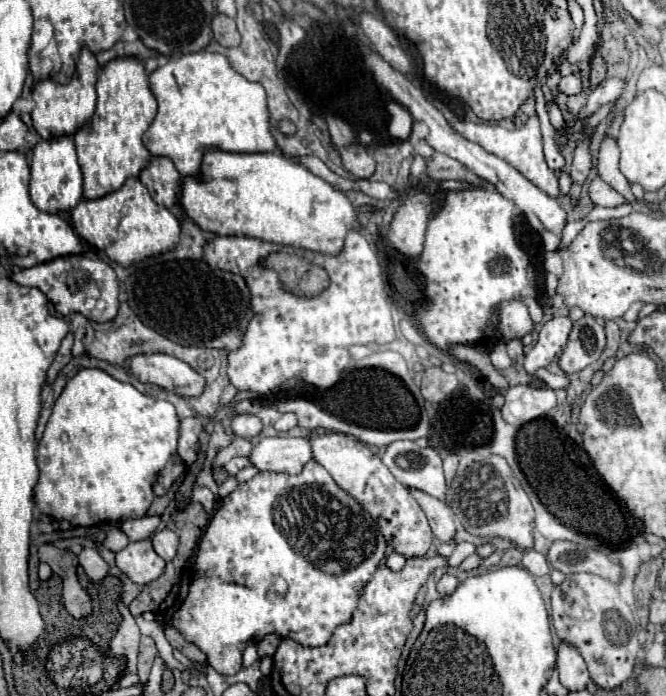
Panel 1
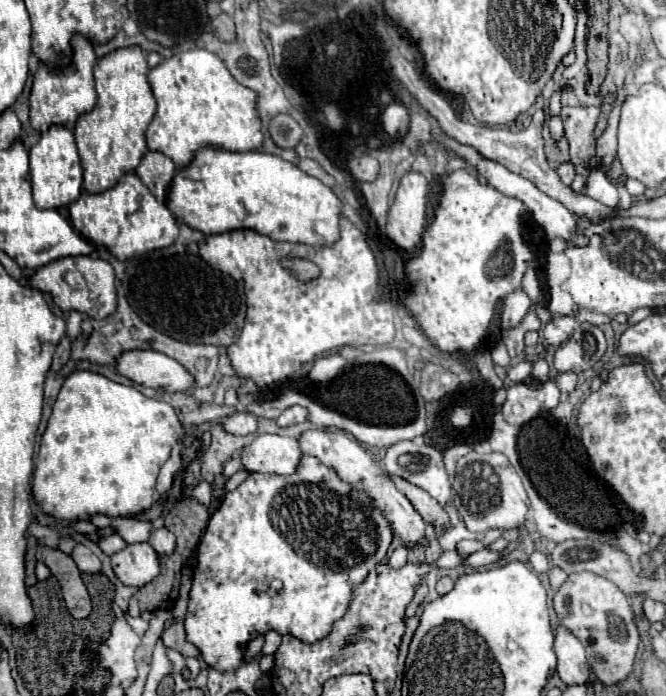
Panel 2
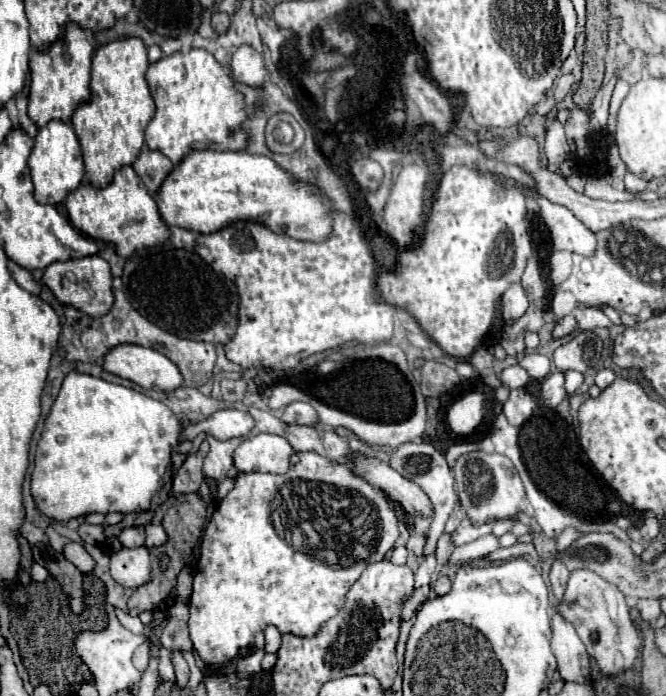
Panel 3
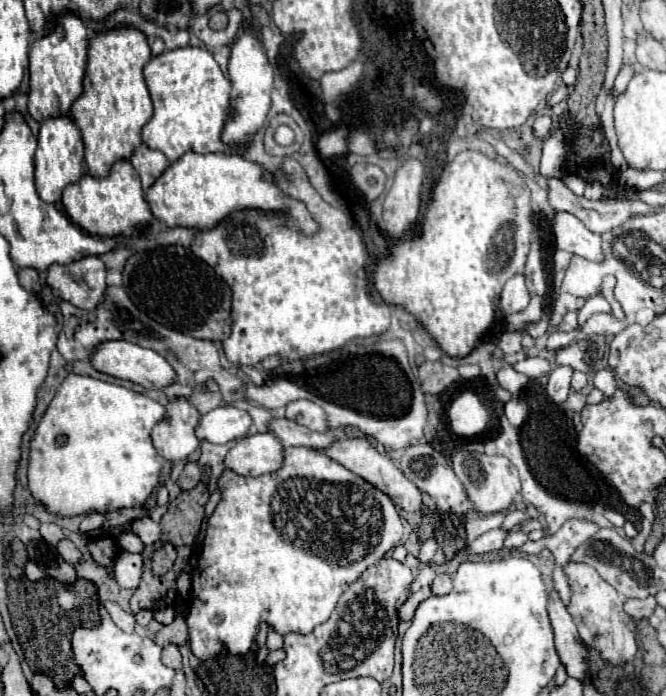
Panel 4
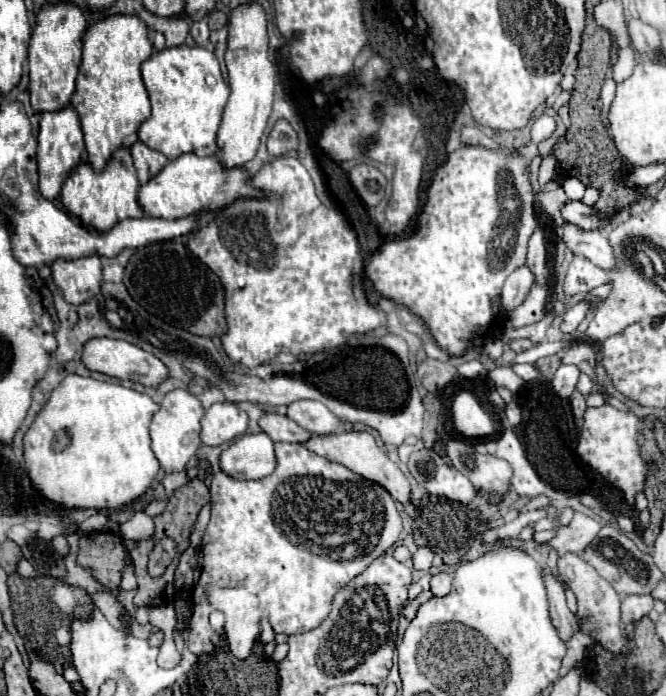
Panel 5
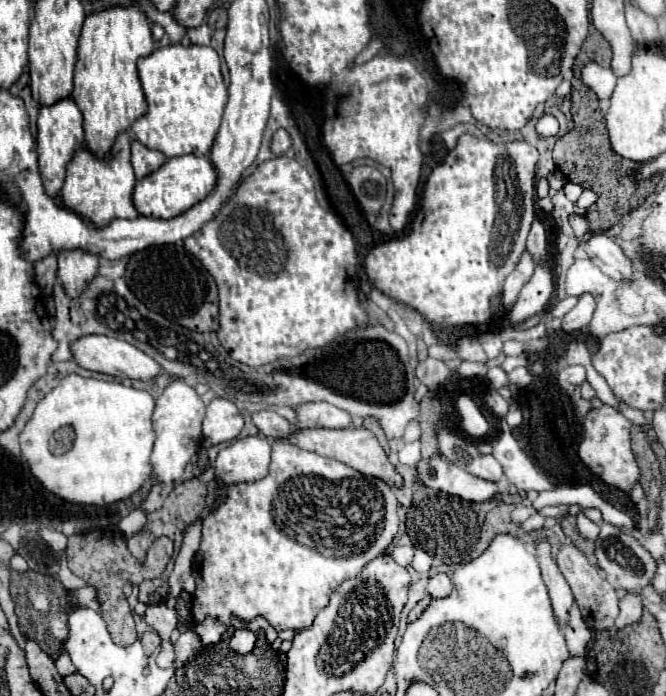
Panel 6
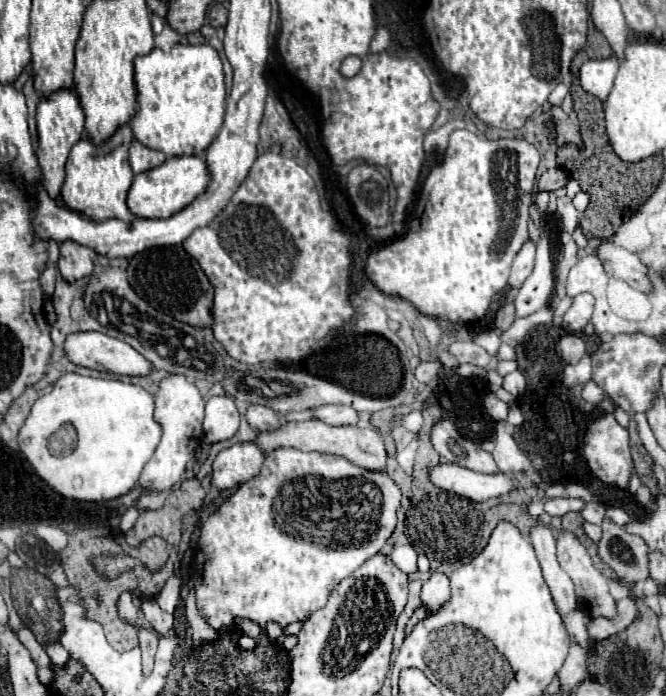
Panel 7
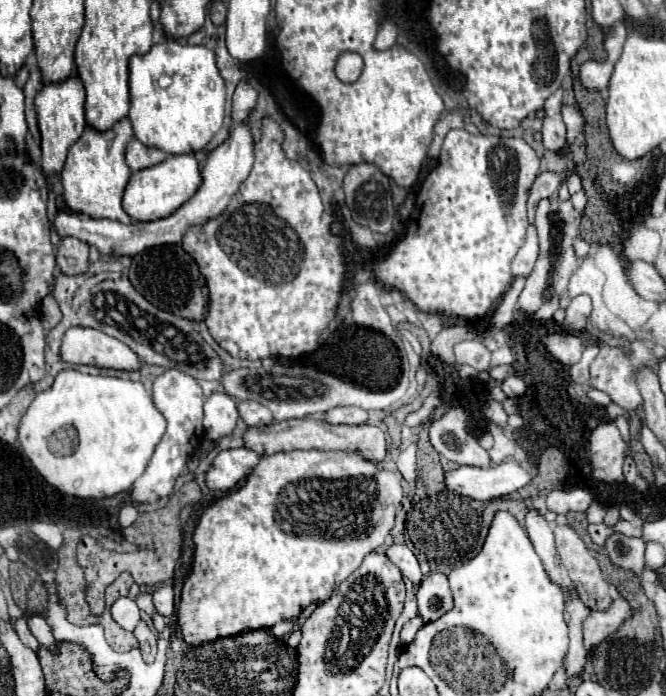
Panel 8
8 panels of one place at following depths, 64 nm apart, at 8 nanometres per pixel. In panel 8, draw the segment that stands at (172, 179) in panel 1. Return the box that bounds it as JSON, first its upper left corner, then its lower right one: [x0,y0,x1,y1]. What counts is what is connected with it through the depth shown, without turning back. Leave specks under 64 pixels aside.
[126,138,168,172]

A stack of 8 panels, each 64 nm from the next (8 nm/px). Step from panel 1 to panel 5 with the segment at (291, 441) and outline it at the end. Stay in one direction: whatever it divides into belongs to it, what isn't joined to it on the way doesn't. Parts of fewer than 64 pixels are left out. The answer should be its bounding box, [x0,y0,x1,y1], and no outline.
[220,434,274,480]

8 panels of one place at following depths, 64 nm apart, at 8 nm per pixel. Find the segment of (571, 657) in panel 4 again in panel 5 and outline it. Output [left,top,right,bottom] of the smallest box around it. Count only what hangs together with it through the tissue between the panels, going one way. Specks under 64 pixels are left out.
[544,568,578,640]

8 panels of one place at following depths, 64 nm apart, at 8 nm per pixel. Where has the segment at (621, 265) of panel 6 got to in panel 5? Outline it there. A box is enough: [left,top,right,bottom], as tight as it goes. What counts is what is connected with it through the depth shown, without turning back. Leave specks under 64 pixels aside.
[564,226,618,270]

